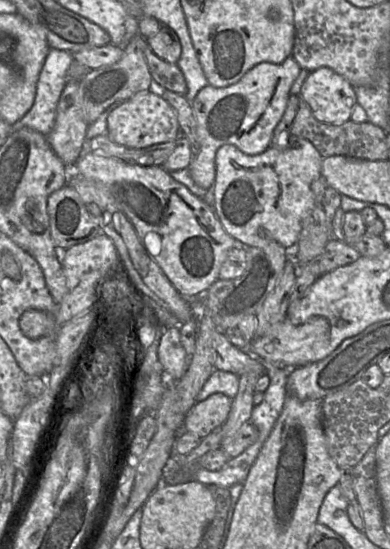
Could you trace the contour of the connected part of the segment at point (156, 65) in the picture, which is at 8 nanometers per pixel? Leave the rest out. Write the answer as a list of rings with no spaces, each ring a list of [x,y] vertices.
[[[148,44],[144,56],[155,84],[165,90],[185,95],[187,85],[184,75],[177,63],[169,63],[159,58],[148,47]]]

